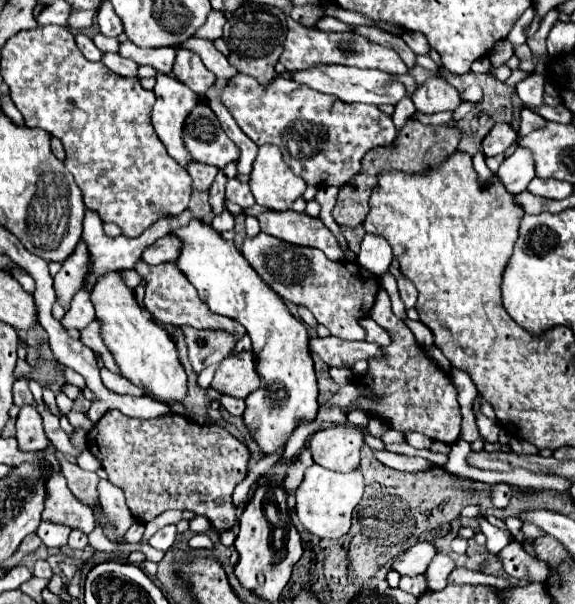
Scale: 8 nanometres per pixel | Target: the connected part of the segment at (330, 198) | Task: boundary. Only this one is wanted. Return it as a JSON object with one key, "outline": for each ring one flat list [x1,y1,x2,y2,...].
{"outline":[[319,187,317,195,315,195,315,201,321,205,319,217,323,219,323,223,325,223,325,225,329,227,329,230,335,235,339,246,344,251,347,247,346,239,341,233,340,226,335,223,335,219,333,219,333,215,331,215,331,211,333,211,333,207,335,207,337,193,339,193,337,187]]}

